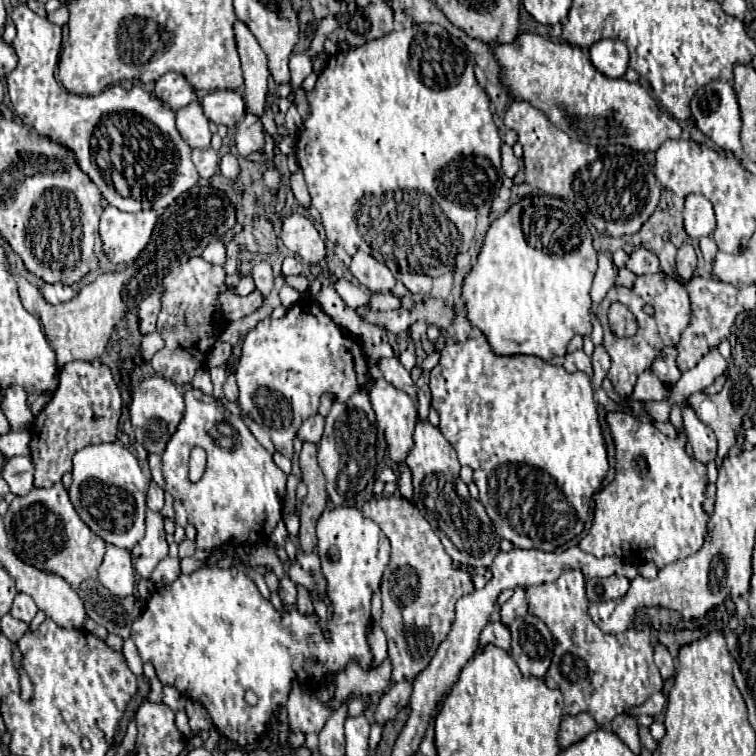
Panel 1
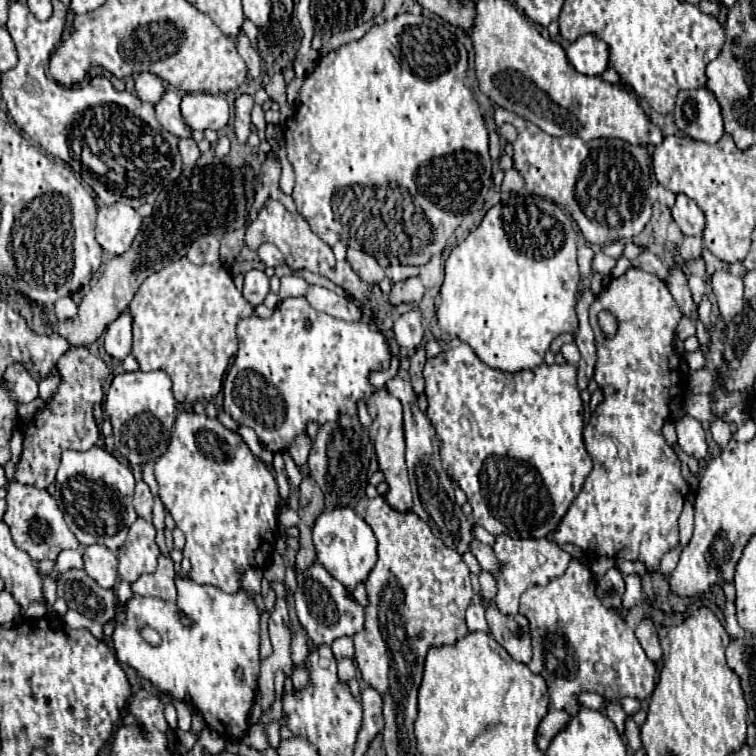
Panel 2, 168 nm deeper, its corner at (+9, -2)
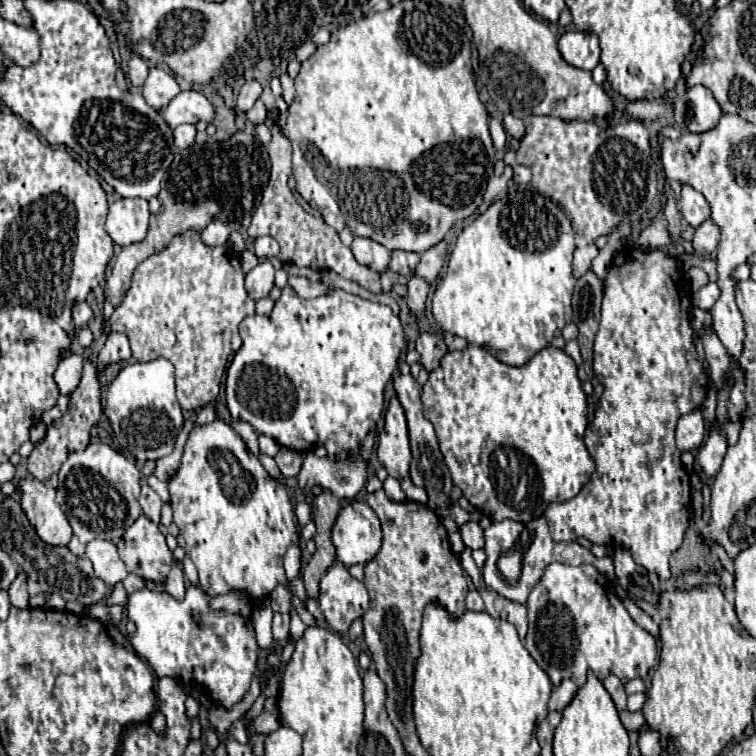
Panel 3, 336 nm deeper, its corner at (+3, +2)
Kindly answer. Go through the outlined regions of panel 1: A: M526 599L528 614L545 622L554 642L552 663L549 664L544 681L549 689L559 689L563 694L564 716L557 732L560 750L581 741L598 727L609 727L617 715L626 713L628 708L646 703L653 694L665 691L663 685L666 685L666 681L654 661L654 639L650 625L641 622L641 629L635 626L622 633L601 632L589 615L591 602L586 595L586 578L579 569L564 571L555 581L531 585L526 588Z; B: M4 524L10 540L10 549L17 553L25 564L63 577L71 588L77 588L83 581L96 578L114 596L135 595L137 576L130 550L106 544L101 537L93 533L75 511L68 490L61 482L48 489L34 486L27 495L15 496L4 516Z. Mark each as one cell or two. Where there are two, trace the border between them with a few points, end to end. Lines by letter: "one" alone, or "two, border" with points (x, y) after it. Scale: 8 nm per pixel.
A: two, border (564, 714), (576, 714), (584, 711), (598, 726)
B: two, border (106, 544), (101, 561), (96, 577)

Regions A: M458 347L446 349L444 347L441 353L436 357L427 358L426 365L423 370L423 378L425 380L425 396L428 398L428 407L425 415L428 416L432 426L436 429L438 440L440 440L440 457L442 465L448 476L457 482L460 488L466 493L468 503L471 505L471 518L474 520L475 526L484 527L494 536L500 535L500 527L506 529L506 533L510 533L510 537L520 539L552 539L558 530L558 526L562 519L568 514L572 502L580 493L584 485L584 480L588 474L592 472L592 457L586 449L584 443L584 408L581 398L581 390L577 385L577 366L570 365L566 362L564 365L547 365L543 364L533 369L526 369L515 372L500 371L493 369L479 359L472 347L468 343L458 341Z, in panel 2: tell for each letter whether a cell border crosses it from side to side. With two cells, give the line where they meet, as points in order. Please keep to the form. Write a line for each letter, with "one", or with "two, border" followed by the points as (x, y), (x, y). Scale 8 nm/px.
A: one

